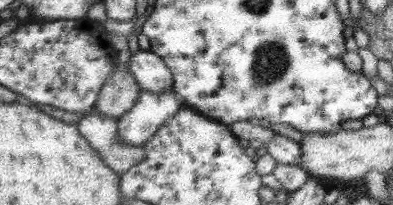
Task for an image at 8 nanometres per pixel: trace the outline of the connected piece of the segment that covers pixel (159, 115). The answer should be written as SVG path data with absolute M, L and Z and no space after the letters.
M173 88L169 92L162 92L161 94L142 90L136 106L127 114L118 118L118 140L123 144L133 144L139 147L147 144L152 135L159 131L170 118L173 118L181 108L175 99L174 93L175 90Z

